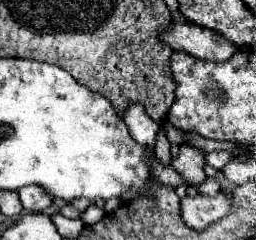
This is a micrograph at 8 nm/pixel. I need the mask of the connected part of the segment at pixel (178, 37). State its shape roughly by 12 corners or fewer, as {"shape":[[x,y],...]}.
{"shape":[[174,22],[160,38],[174,50],[216,64],[236,52],[210,28]]}

